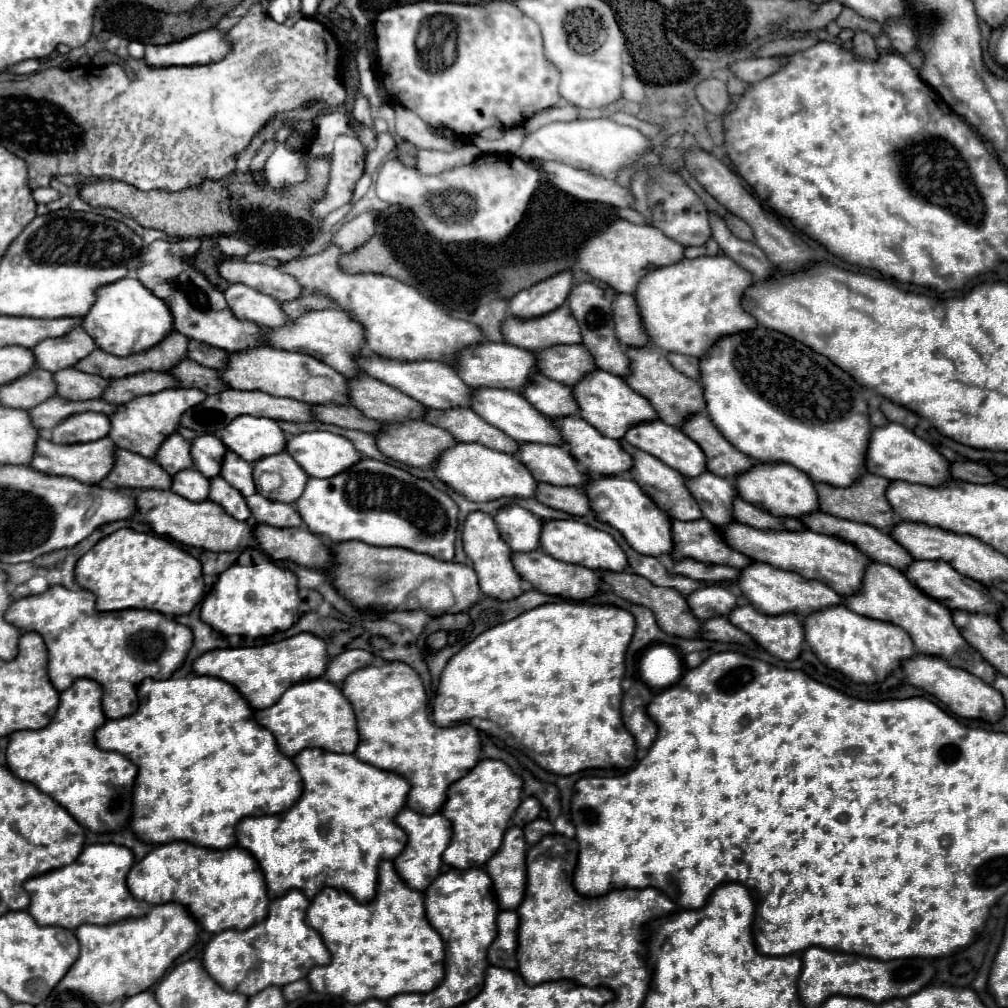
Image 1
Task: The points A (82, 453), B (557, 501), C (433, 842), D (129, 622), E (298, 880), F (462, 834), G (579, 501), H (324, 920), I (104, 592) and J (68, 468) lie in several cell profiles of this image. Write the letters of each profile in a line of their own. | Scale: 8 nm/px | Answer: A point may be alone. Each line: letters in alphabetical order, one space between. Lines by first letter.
A J
B G
C
D
E
F
H
I

